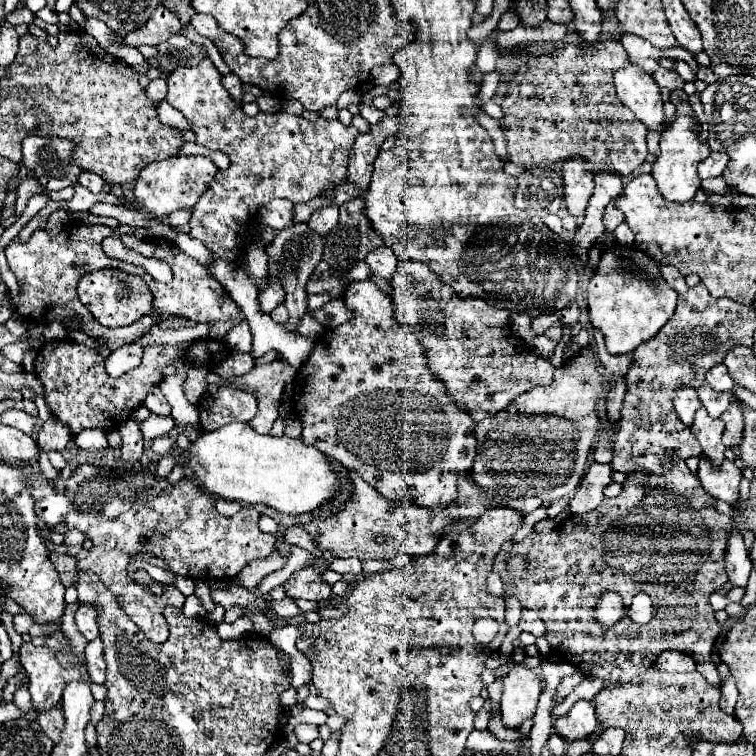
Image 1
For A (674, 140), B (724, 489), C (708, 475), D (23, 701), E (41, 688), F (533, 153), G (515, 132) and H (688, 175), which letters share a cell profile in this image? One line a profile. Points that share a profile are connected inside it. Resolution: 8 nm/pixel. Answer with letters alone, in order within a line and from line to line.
A H
B C
D
E
F G

